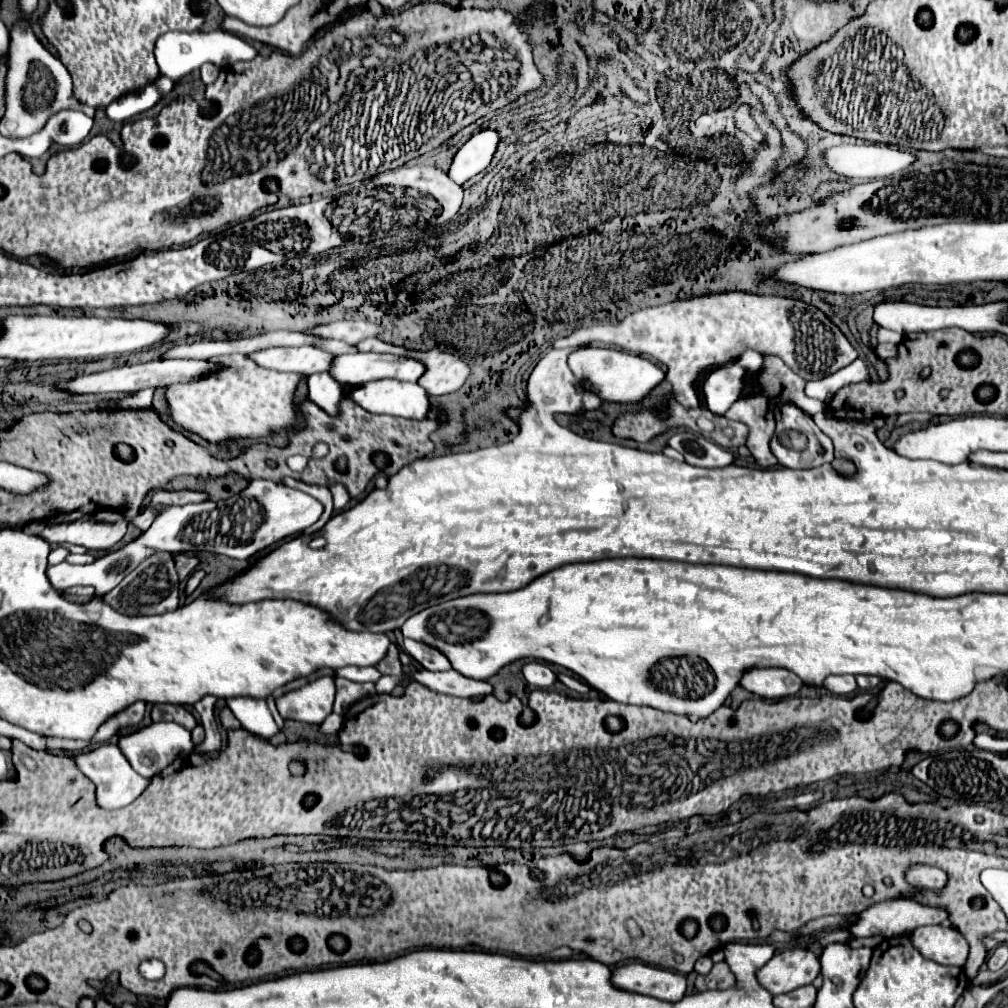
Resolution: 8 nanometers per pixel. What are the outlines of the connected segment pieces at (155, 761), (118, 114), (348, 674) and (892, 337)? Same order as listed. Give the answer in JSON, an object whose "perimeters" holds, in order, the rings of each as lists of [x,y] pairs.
{"perimeters":[[[[162,721],[162,723],[152,723],[150,727],[144,727],[144,729],[132,733],[132,735],[120,737],[118,747],[122,749],[122,753],[130,761],[132,769],[136,769],[142,777],[148,777],[150,779],[150,777],[158,775],[160,771],[164,771],[164,767],[172,765],[172,761],[176,757],[186,755],[186,753],[192,753],[194,741],[190,737],[190,731],[186,731],[182,725]]],[[[150,83],[148,87],[144,89],[136,89],[124,97],[120,97],[118,101],[110,103],[106,107],[106,115],[112,119],[112,121],[128,121],[130,117],[136,117],[148,109],[152,109],[154,105],[158,105],[162,101],[162,93],[160,89]]],[[[344,667],[340,671],[336,671],[338,677],[346,677],[350,681],[378,681],[382,675],[376,667]]],[[[880,327],[877,332],[877,342],[878,343],[893,343],[898,345],[902,342],[903,336],[894,331],[884,329]]]]}

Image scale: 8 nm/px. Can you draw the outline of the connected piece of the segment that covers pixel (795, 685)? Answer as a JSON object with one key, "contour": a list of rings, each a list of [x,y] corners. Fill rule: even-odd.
{"contour":[[[750,669],[740,685],[764,699],[782,699],[796,695],[804,683],[788,669]]]}

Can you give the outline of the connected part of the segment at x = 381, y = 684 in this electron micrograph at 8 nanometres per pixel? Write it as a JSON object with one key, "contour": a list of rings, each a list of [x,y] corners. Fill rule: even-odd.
{"contour":[[[384,675],[384,677],[382,677],[378,683],[376,683],[376,691],[378,691],[378,693],[392,693],[392,689],[394,689],[396,685],[400,685],[404,677],[406,677],[406,675],[402,675],[402,677]]]}

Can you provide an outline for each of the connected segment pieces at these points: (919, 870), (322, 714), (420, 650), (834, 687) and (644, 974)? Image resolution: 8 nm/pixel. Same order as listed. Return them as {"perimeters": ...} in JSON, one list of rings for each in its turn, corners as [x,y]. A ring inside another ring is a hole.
{"perimeters":[[[[916,865],[908,869],[908,883],[914,887],[924,887],[924,889],[942,889],[946,885],[946,873],[938,867],[928,867],[928,865]]],[[[320,677],[276,699],[276,709],[282,719],[320,725],[332,711],[334,693],[334,677]]],[[[404,639],[404,645],[402,649],[412,655],[424,669],[428,671],[448,671],[452,669],[450,661],[446,659],[446,655],[442,655],[438,649],[432,649],[424,643],[418,643],[418,641],[410,641],[410,639]]],[[[830,675],[824,681],[824,687],[834,695],[852,695],[858,689],[854,675]]],[[[626,963],[612,969],[612,985],[620,991],[640,993],[662,1001],[680,1001],[686,993],[686,977],[646,963]]]]}

